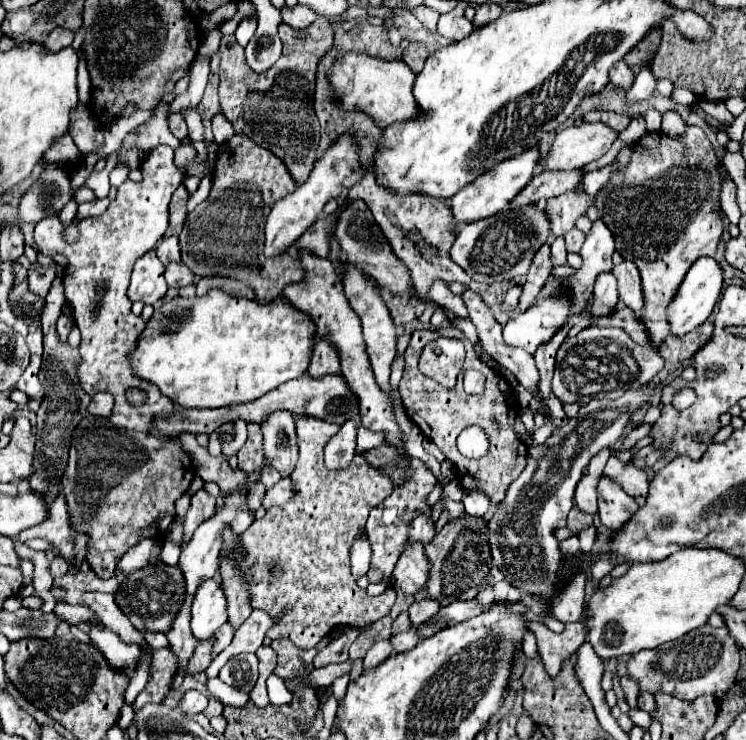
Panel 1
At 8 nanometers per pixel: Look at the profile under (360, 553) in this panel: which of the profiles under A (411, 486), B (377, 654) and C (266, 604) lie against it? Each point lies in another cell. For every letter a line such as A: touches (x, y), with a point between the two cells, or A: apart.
A: touches (370, 549)
B: apart
C: touches (350, 553)

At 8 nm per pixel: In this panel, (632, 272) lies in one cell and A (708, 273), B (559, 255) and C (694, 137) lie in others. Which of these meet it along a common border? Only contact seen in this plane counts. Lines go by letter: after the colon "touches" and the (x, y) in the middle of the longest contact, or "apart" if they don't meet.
A: apart
B: apart
C: touches (641, 281)

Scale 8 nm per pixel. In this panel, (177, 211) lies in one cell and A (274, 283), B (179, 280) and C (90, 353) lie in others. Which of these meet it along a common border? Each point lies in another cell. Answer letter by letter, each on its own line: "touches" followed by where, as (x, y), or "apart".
A: touches (183, 224)
B: apart
C: touches (168, 207)

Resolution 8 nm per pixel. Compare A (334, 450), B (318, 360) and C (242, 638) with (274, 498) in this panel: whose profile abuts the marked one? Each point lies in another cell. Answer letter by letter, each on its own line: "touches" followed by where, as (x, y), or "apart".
A: apart
B: apart
C: apart

